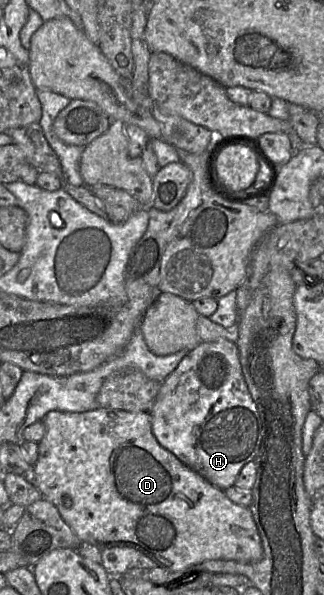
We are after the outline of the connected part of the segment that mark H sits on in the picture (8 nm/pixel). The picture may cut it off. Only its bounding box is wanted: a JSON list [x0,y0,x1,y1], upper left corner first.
[148,340,263,491]

